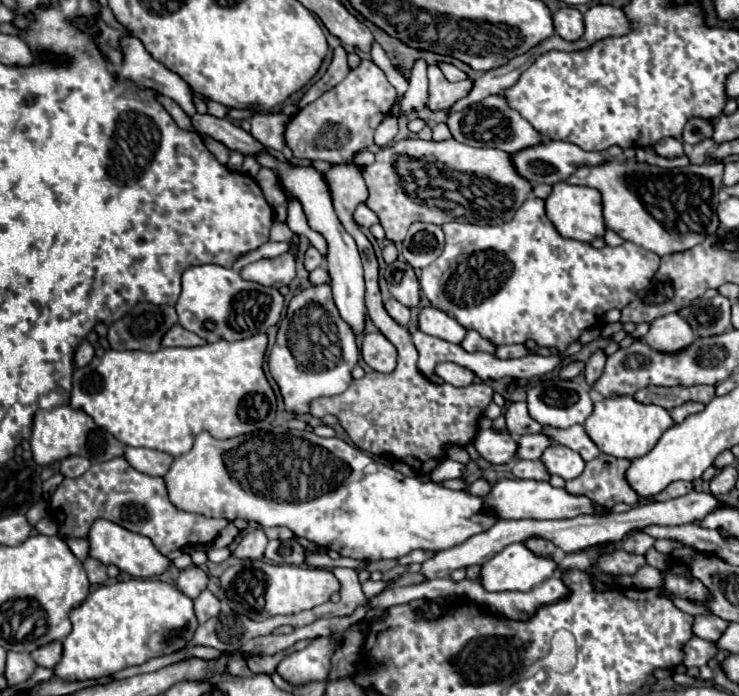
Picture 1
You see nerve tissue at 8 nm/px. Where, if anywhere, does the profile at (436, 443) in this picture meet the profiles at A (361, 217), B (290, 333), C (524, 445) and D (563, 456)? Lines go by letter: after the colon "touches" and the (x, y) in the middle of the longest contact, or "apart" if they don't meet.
A: touches (353, 212)
B: touches (327, 396)
C: apart
D: apart

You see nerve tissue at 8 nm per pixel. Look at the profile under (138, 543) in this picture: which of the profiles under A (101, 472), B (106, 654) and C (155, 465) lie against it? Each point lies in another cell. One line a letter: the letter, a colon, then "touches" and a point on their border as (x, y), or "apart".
A: touches (128, 530)
B: touches (146, 578)
C: apart

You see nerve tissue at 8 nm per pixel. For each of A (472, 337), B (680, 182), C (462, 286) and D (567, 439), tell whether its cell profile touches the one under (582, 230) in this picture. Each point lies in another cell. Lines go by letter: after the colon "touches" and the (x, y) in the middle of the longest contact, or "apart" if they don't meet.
A: apart
B: touches (600, 197)
C: touches (556, 229)
D: apart

